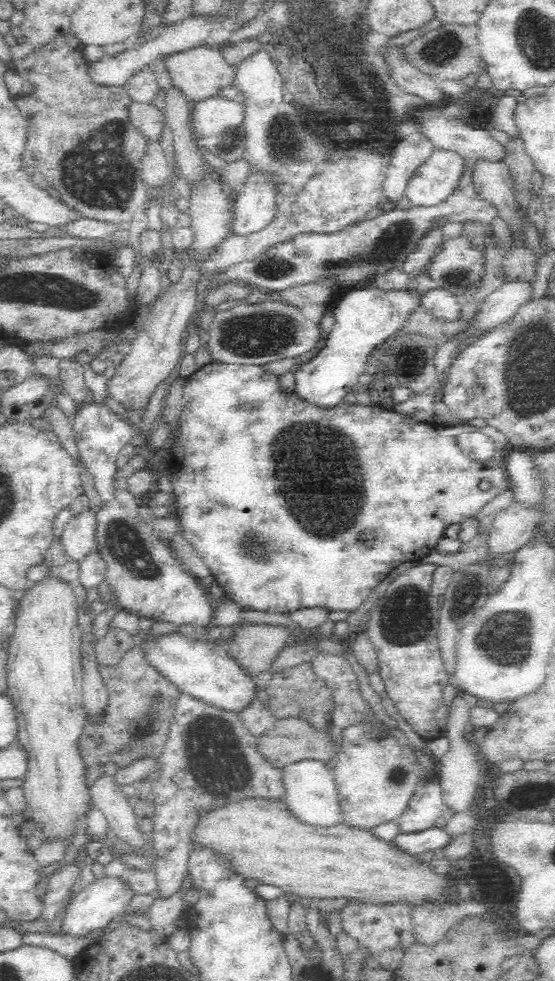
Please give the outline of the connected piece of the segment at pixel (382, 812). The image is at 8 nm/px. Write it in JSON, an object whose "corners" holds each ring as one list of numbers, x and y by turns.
{"corners":[[356,723,341,732,341,749,331,776,342,820,366,830,397,820,414,796,417,785,424,780,418,766,396,739,370,723]]}

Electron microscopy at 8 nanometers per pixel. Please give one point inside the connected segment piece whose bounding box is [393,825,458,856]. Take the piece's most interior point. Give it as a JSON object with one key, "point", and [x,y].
{"point":[424,842]}

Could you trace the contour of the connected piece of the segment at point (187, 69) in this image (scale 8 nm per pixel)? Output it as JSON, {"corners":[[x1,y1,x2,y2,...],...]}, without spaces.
{"corners":[[190,48,184,52,176,52,163,60,171,76,171,82,179,86,186,96,193,102,202,102,207,98,220,97,225,88,237,87,237,65,230,64,223,56,220,49]]}

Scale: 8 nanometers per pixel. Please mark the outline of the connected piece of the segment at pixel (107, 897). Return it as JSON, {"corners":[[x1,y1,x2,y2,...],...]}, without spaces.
{"corners":[[105,876,96,879,90,886,81,889,72,896,65,910,66,915,61,917,63,920,61,934,70,938,84,938,98,928,103,929,109,924,109,921,121,915,129,907,128,902,131,895,126,884,122,883,121,878,113,879]]}

